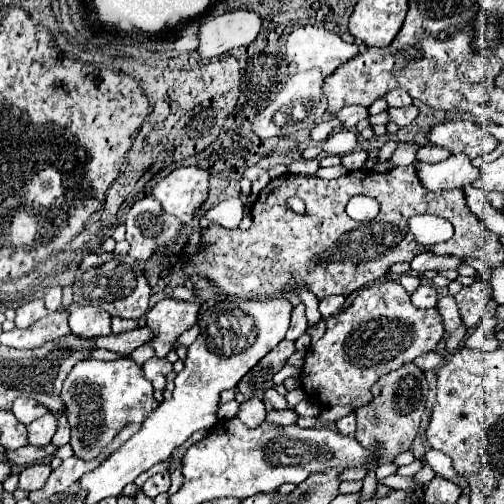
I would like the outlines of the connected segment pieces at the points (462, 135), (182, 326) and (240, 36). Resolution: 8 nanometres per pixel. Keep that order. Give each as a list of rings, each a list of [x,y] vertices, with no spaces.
[[[447,121],[435,125],[427,137],[433,145],[445,147],[451,153],[465,153],[469,159],[487,155],[499,145],[485,127],[473,121]]]
[[[163,299],[147,313],[147,327],[153,331],[151,341],[147,343],[153,347],[155,357],[165,357],[177,337],[191,329],[197,321],[199,303],[177,301],[177,299]]]
[[[243,9],[207,19],[197,33],[199,57],[213,59],[235,47],[249,45],[255,41],[259,29],[261,29],[259,15]]]

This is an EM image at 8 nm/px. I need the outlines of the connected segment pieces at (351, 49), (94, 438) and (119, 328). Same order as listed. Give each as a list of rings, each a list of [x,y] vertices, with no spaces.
[[[313,25],[295,29],[287,39],[287,55],[297,65],[297,71],[319,69],[325,77],[357,53],[355,43],[345,43],[337,33]]]
[[[127,357],[117,361],[79,361],[63,383],[61,399],[67,407],[67,421],[71,425],[71,447],[75,457],[83,461],[95,461],[123,427],[143,423],[159,405],[153,397],[153,385],[141,375],[139,365]]]
[[[113,317],[113,333],[119,335],[119,333],[125,333],[125,331],[131,331],[131,329],[139,329],[141,325],[137,321],[129,321],[129,319],[119,319],[119,317]]]

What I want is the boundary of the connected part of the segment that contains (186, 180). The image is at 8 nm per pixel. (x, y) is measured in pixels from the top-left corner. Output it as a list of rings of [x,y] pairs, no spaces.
[[[179,167],[153,187],[153,197],[163,205],[165,213],[189,223],[207,199],[209,173],[197,167]]]

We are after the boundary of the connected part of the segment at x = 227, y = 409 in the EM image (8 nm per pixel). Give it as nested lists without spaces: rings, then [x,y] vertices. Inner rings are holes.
[[[233,399],[233,401],[229,401],[229,403],[223,403],[223,405],[219,407],[219,413],[217,413],[217,415],[219,415],[219,419],[221,419],[221,421],[233,419],[233,417],[237,415],[237,411],[239,411],[239,405],[241,405],[241,403],[239,403],[239,401],[235,401],[235,399]]]

